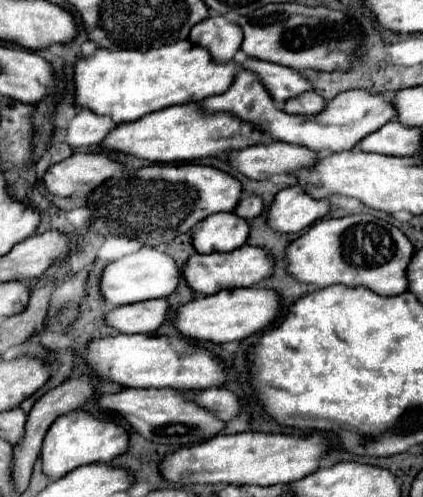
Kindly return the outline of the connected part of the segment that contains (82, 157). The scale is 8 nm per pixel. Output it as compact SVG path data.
M105 152L91 154L73 154L71 158L53 164L45 176L45 188L55 196L71 194L89 194L101 186L107 178L121 174L121 164L113 162Z

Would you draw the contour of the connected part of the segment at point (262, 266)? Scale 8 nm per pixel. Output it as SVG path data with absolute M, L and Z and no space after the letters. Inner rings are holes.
M245 244L231 252L213 252L207 256L193 254L183 266L183 278L193 292L209 296L209 294L217 294L219 290L227 290L227 288L249 288L261 282L263 278L271 276L271 270L273 270L271 256L263 248Z

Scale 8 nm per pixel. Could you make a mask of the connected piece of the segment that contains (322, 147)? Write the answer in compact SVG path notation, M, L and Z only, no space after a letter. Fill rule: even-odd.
M239 70L235 74L235 80L229 86L229 90L225 90L223 94L217 94L217 96L209 96L199 104L201 112L205 112L205 114L229 112L229 114L241 118L243 122L257 126L271 140L299 144L299 146L305 146L317 154L333 154L333 152L351 150L359 140L365 138L365 134L379 130L381 124L387 124L389 120L395 118L395 108L389 104L391 102L389 96L369 94L367 90L341 92L317 115L293 116L275 108L273 98L269 96L269 92L265 92L263 84L257 80L259 78L255 74L251 74L247 70Z

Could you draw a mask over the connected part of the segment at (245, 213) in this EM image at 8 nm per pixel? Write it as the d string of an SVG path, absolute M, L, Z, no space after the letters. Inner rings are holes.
M245 196L245 198L239 200L235 212L237 212L239 218L251 220L251 218L255 218L263 212L263 200L259 196Z

